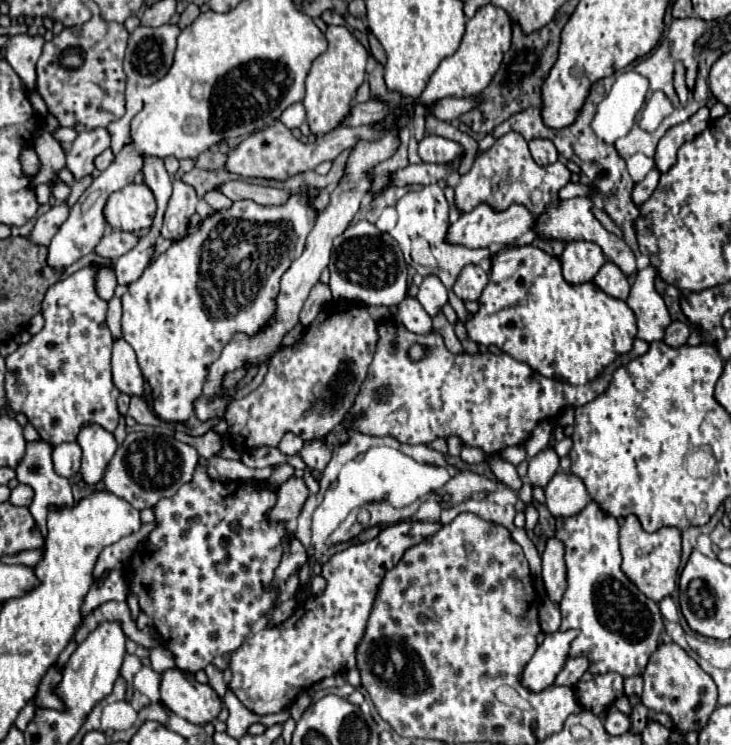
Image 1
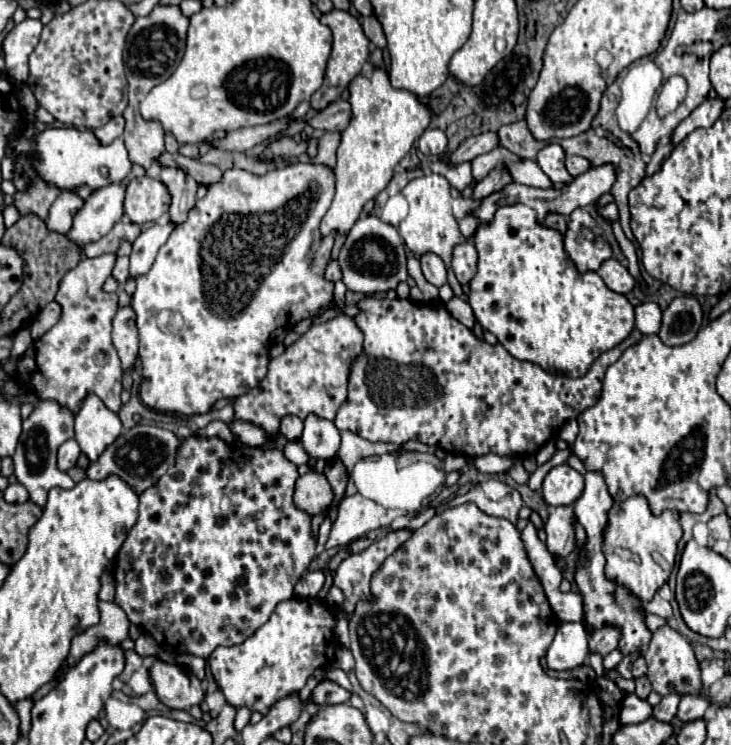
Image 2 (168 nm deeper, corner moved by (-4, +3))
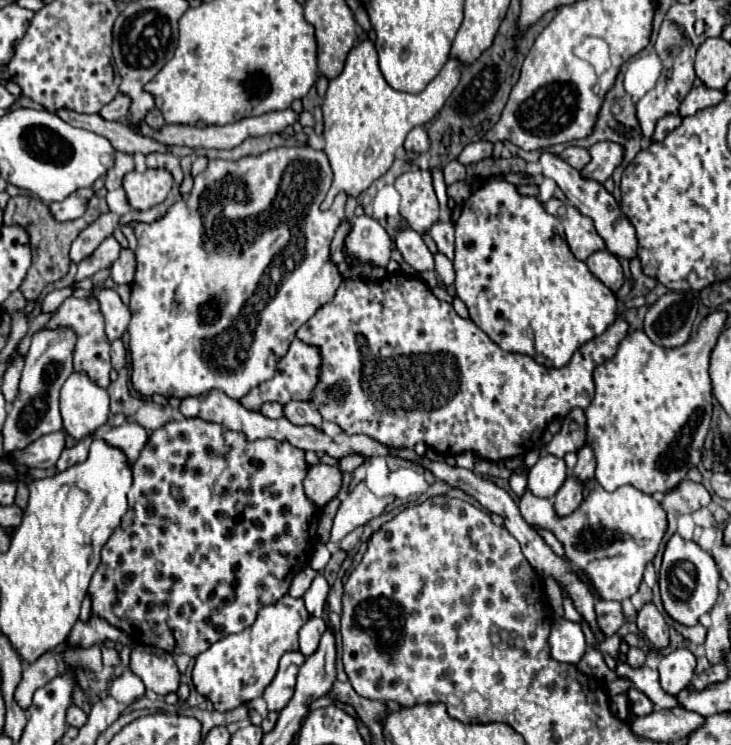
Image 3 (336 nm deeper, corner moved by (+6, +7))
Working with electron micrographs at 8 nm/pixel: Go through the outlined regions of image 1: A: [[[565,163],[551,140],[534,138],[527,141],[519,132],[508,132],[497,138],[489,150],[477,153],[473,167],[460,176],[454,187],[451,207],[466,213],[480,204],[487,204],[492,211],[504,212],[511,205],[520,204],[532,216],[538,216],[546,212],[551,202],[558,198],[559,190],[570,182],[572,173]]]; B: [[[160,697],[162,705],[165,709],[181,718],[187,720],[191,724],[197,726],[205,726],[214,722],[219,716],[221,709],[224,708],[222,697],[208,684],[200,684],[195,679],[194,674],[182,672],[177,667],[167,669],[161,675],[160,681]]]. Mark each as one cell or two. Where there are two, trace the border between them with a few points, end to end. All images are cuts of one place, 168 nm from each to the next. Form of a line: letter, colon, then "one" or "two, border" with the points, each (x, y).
A: two, border (528, 141), (527, 145), (530, 155), (540, 165), (552, 163), (560, 158)
B: one

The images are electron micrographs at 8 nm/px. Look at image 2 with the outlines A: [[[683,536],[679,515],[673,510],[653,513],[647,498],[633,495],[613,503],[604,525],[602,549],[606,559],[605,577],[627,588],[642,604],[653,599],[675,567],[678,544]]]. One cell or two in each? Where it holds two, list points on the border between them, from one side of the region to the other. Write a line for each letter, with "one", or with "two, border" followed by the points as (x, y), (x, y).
A: one

